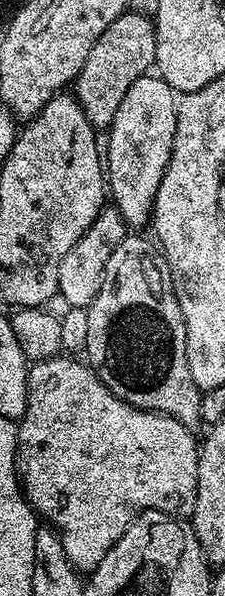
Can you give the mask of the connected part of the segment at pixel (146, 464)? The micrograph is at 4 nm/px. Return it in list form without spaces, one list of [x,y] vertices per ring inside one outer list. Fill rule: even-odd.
[[[59,354],[48,360],[33,363],[28,370],[26,410],[18,424],[18,468],[23,473],[22,480],[26,485],[26,499],[45,521],[52,516],[66,516],[66,518],[56,518],[60,538],[94,538],[96,526],[98,526],[96,520],[112,522],[112,516],[129,516],[134,520],[148,508],[177,518],[191,517],[194,510],[194,498],[198,498],[198,454],[200,453],[197,437],[192,437],[192,432],[191,427],[178,422],[173,416],[167,416],[165,412],[151,412],[135,408],[122,398],[118,398],[101,382],[95,370],[83,359],[73,358],[68,354]]]

